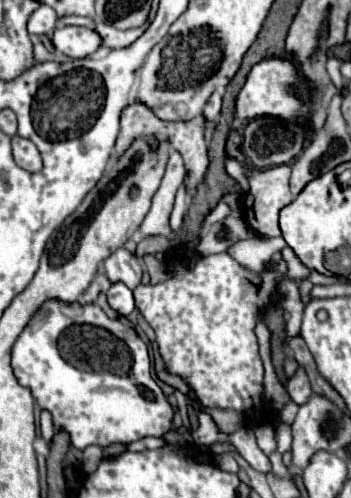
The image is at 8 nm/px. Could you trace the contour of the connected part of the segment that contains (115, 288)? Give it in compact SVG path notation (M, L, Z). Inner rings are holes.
M120 281L114 283L114 285L106 291L106 295L108 295L110 307L112 307L114 311L118 311L120 315L124 315L124 317L128 317L128 315L136 309L132 291L130 291L124 283L120 283Z

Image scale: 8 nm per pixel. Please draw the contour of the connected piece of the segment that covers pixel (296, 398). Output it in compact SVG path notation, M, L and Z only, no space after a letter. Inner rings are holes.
M304 369L296 371L296 375L292 379L288 379L288 395L294 403L300 403L300 405L304 405L308 401L308 395L312 395Z

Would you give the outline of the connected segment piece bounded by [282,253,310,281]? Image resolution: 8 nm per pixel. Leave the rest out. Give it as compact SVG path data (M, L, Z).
M282 253L286 263L288 263L288 277L294 279L294 281L300 281L304 277L310 275L310 269L304 267L304 263L300 263L300 259L296 259L294 253Z

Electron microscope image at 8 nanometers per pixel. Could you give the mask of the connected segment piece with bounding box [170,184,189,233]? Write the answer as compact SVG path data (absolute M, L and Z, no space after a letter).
M182 184L176 193L173 210L170 215L170 226L172 230L177 233L181 230L183 218L187 211L188 202L189 196L187 194L186 187Z

